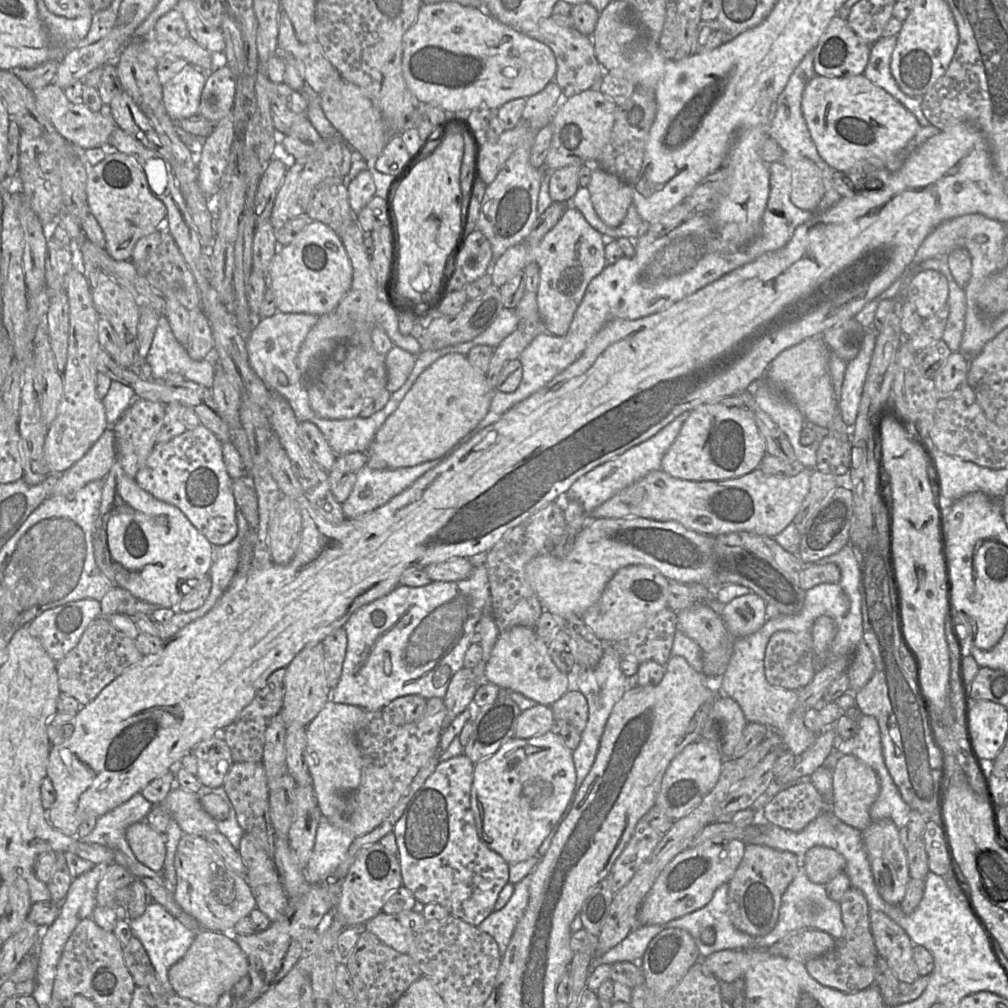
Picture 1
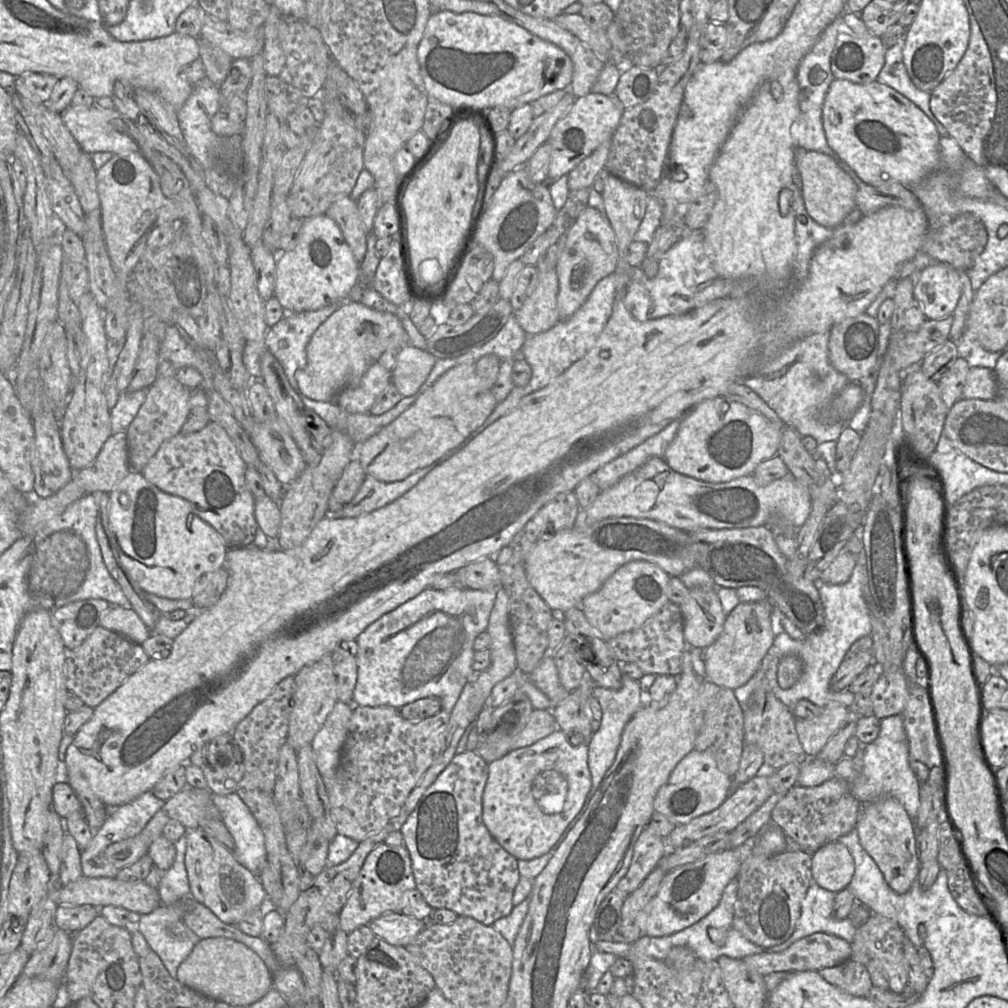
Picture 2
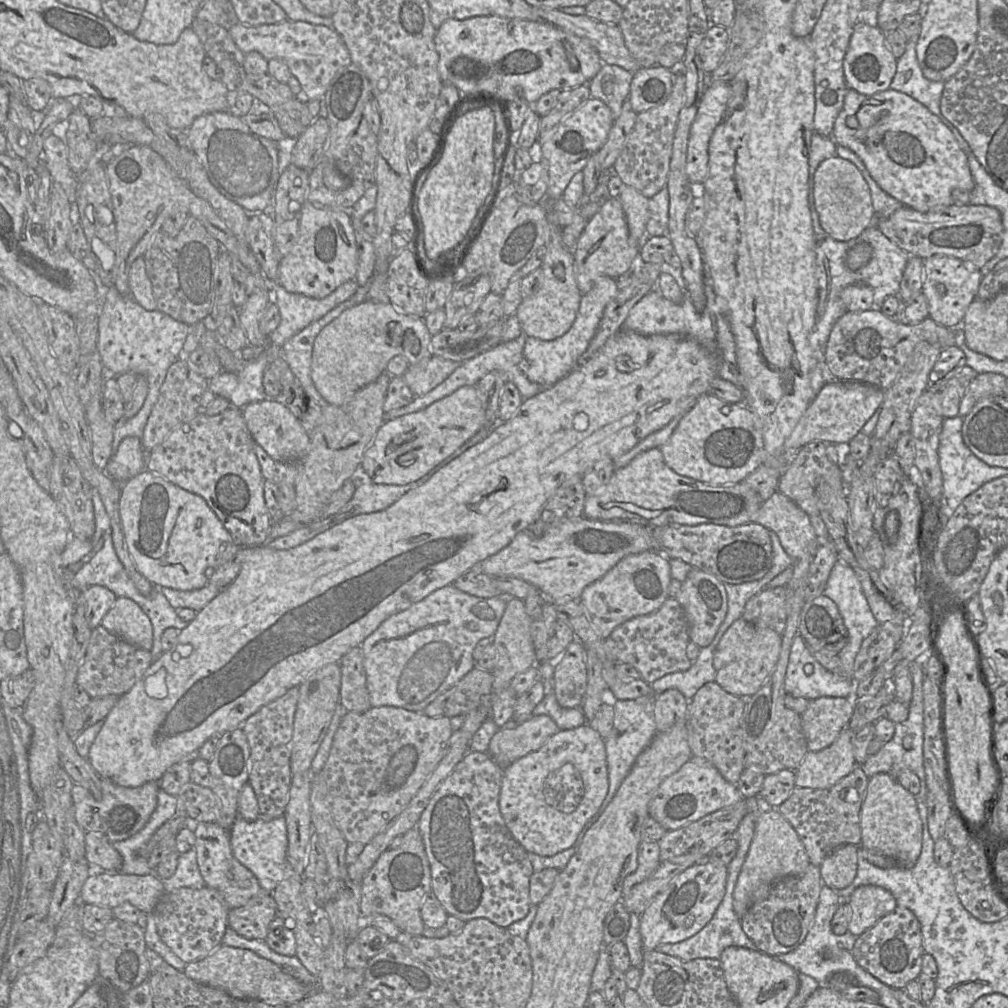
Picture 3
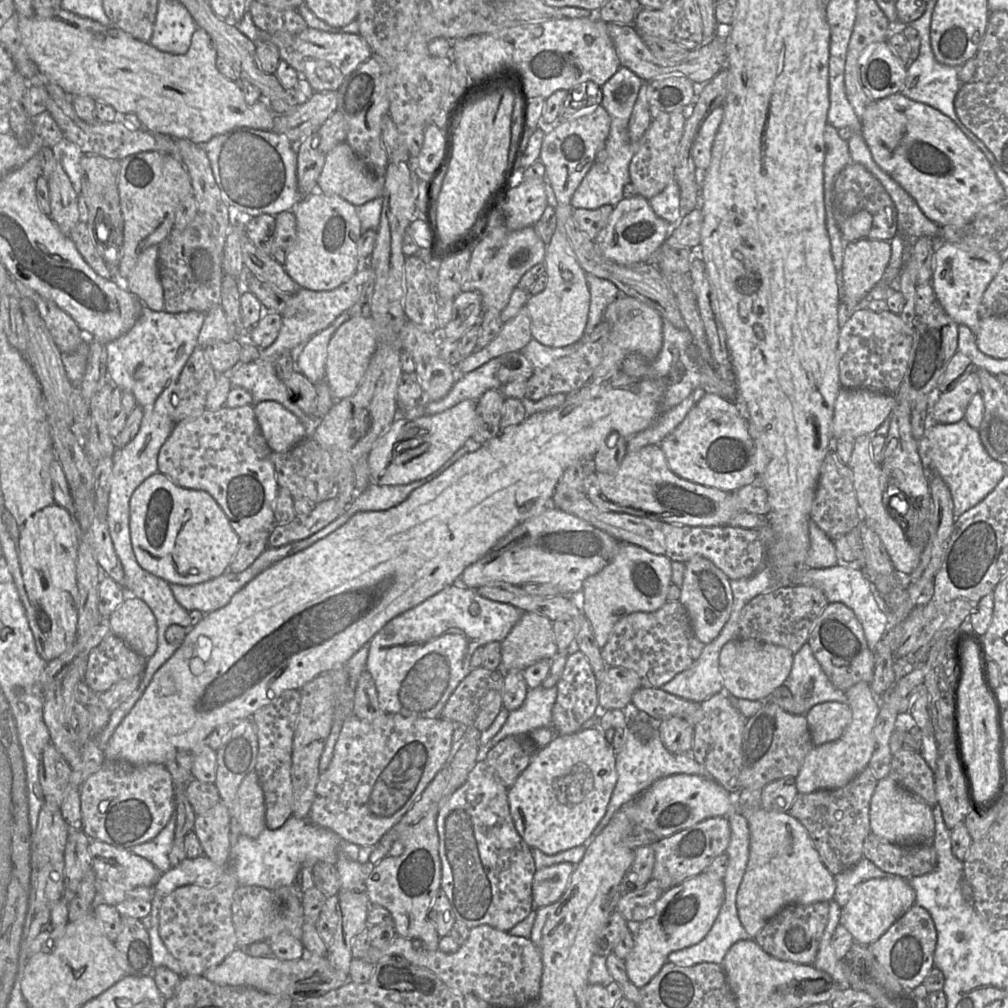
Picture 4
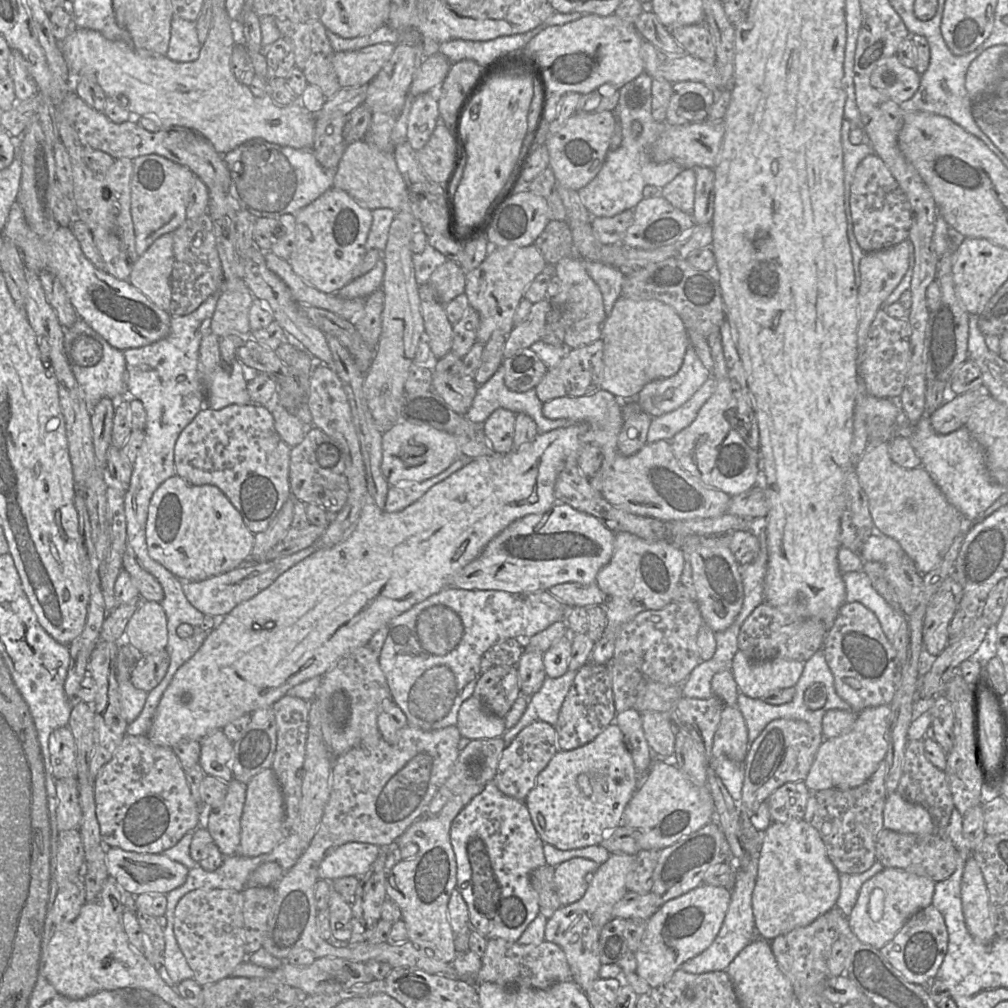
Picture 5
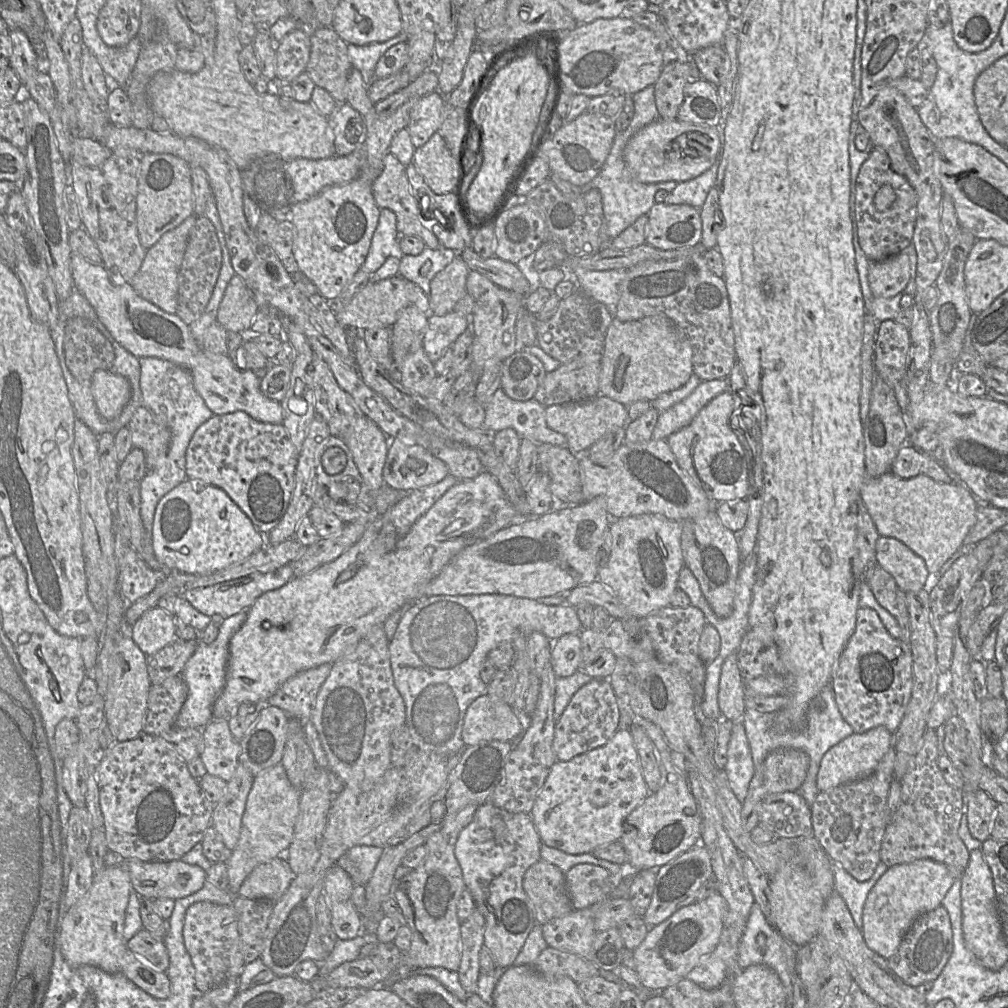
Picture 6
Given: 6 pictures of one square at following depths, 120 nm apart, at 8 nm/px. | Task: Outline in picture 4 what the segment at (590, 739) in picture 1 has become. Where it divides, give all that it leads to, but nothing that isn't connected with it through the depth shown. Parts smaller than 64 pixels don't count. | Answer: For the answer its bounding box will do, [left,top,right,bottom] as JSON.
[587,729,713,842]

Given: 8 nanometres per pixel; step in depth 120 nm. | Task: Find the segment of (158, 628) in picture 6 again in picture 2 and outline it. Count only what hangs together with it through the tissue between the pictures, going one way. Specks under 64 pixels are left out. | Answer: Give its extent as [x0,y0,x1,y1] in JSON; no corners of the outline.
[100,605,151,645]

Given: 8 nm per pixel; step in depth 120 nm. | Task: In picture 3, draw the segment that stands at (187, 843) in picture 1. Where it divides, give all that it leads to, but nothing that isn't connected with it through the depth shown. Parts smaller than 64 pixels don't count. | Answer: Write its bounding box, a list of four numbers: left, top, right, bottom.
[192,822,266,910]

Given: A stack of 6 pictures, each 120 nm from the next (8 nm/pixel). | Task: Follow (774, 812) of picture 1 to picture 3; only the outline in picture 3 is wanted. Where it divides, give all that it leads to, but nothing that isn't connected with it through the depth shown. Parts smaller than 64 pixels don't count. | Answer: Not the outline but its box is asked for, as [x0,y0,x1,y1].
[778,766,869,867]

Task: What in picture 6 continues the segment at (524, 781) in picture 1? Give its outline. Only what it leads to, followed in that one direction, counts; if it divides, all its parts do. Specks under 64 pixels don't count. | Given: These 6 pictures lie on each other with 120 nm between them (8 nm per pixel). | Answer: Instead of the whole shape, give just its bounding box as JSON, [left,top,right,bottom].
[530,728,649,855]

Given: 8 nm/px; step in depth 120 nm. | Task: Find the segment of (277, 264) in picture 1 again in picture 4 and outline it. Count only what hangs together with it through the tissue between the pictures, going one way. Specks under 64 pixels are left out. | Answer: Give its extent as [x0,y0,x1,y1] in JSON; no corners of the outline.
[283,194,361,291]

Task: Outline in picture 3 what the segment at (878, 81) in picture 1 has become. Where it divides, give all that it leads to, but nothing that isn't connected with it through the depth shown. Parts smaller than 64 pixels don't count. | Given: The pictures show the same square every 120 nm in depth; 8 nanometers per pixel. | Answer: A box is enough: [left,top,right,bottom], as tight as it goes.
[890,34,945,118]

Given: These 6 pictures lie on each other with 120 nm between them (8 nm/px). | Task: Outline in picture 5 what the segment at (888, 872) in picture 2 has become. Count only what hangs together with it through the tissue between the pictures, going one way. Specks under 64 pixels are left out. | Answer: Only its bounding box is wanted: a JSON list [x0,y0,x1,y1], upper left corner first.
[883,792,933,835]

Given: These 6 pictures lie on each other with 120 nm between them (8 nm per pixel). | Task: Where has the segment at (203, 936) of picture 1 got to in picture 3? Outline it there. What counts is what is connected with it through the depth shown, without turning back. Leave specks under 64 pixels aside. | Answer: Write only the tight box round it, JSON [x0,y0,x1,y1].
[183,944,312,1005]

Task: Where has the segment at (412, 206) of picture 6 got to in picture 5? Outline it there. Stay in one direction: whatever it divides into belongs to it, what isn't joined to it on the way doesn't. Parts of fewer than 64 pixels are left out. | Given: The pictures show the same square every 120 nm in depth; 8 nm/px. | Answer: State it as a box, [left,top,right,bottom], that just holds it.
[333,140,412,213]

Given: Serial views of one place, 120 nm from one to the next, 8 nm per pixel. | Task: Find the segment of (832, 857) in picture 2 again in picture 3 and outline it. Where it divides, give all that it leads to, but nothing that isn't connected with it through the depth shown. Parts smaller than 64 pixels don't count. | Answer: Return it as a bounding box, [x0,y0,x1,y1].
[819,844,858,890]

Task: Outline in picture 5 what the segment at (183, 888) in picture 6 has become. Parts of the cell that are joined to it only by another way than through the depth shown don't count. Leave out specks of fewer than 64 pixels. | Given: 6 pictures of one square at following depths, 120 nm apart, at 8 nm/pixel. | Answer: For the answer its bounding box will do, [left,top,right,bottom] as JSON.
[105,847,189,896]

